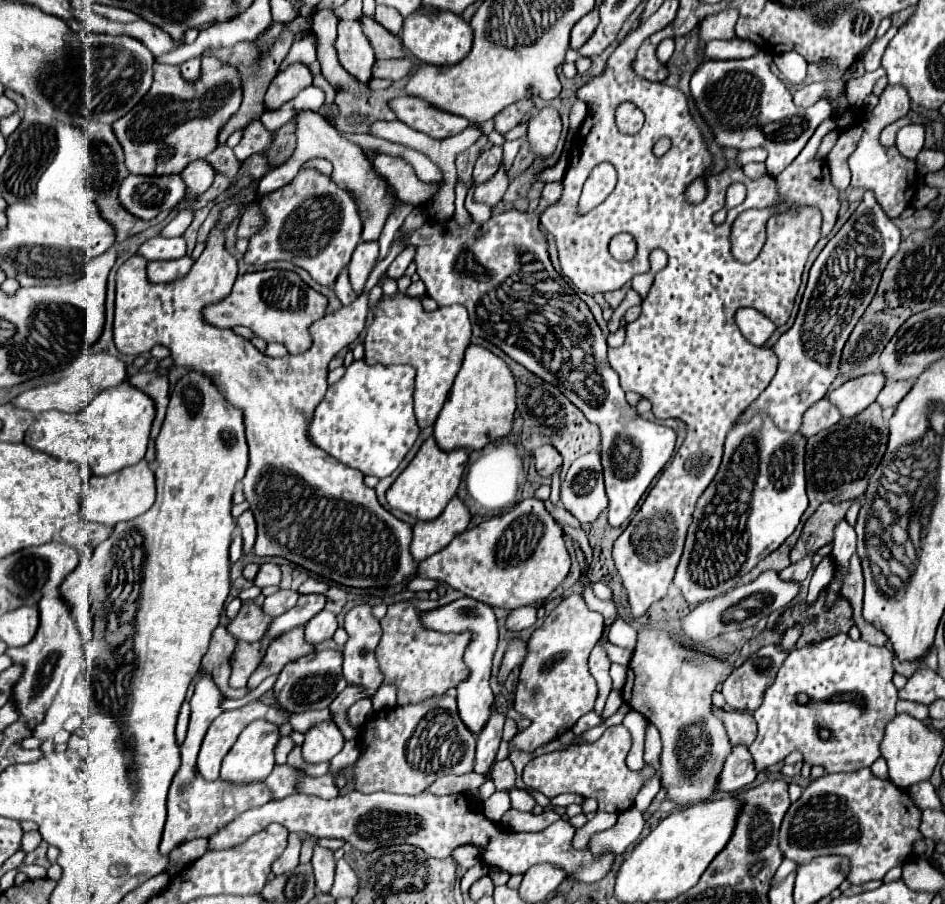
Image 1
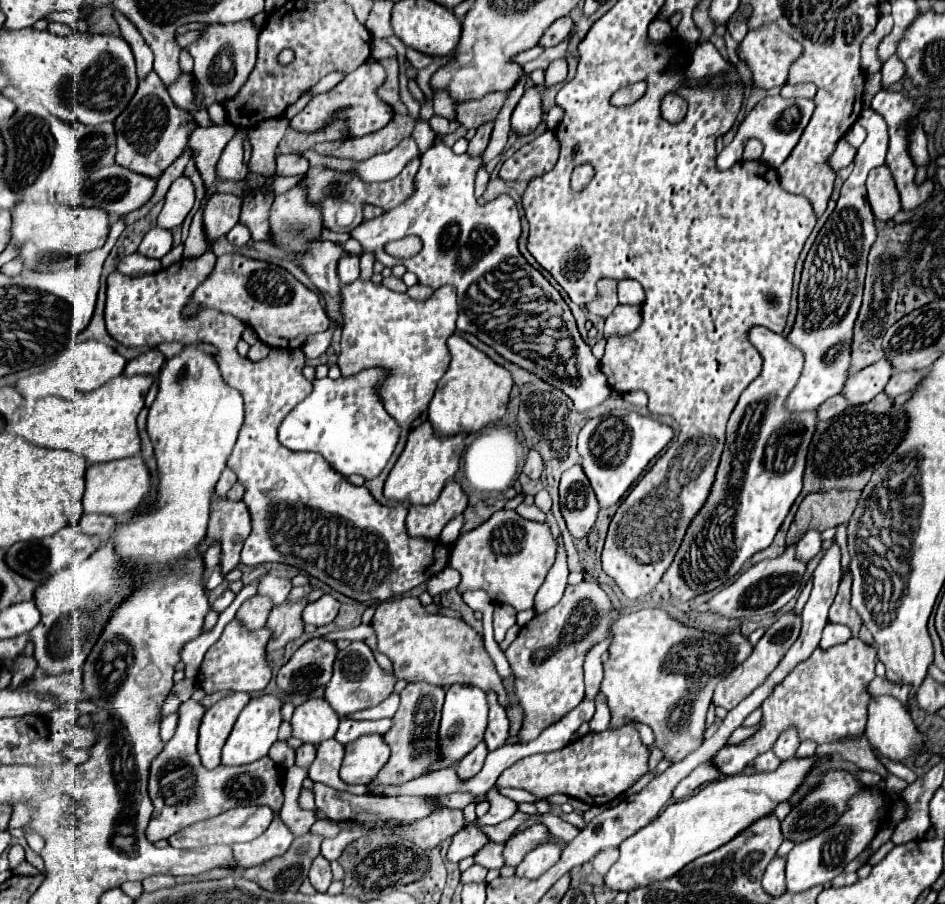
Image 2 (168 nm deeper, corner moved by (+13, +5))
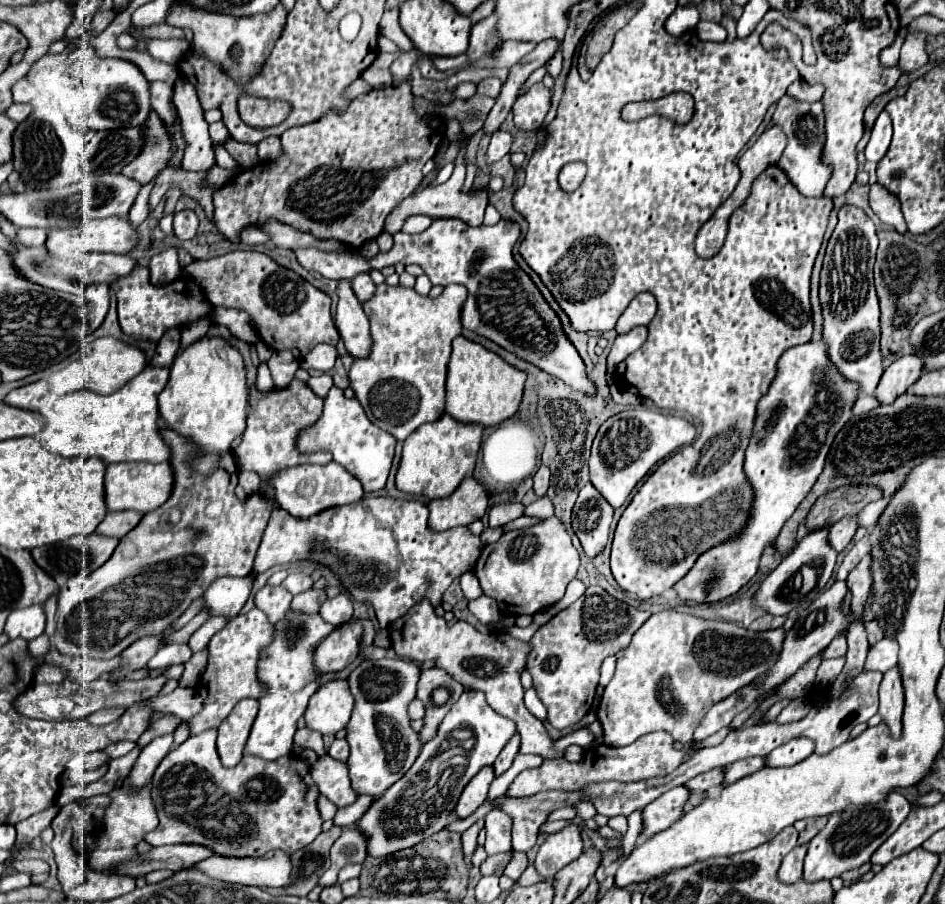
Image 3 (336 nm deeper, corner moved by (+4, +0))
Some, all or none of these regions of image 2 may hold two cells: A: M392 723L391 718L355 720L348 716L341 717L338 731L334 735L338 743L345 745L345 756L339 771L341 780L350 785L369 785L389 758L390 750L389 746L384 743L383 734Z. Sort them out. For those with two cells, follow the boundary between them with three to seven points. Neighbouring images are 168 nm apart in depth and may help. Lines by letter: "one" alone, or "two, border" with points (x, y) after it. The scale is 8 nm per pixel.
A: two, border (382, 735), (379, 733), (360, 735), (344, 744)

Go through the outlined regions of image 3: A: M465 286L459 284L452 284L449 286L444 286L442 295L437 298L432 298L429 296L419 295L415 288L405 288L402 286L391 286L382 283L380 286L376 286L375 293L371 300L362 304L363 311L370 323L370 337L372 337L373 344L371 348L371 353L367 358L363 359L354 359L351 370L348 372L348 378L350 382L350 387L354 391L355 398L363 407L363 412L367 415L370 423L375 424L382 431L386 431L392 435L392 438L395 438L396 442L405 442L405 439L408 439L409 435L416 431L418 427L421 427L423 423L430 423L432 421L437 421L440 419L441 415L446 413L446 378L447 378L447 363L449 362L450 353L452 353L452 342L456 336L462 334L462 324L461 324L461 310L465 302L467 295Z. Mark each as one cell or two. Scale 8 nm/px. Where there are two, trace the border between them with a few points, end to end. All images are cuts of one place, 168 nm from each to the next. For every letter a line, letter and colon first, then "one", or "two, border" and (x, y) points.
A: one

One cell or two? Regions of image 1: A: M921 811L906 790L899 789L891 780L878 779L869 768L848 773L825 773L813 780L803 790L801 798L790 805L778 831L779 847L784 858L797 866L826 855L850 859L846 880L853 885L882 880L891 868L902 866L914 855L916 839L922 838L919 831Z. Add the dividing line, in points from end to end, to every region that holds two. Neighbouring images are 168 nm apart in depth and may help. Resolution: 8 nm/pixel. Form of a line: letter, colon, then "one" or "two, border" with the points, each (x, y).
A: one

